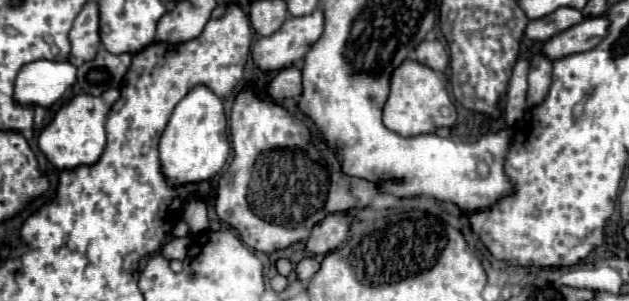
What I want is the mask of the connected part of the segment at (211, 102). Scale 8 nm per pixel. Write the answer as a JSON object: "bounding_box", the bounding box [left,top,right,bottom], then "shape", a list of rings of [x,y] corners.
{"bounding_box":[159,86,229,186],"shape":[[[205,86],[193,88],[173,110],[171,120],[159,140],[161,170],[169,186],[199,184],[211,180],[229,158],[227,120],[223,114],[223,102]]]}

